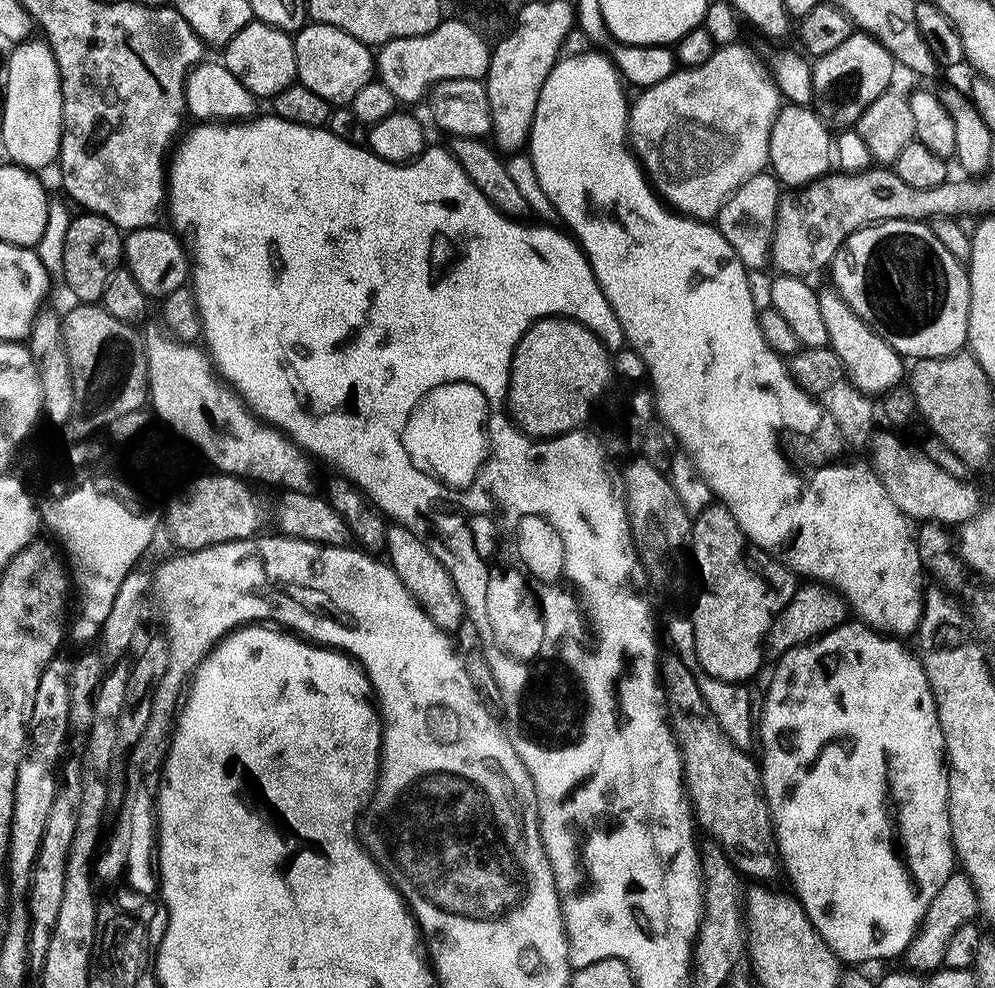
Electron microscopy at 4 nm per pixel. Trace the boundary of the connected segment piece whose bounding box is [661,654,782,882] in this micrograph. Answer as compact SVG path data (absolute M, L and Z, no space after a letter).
M670 654L663 659L661 663L661 681L665 688L665 692L668 698L668 707L669 707L669 720L672 723L672 731L675 734L676 741L679 744L679 750L682 754L683 758L683 772L684 772L684 783L687 786L689 800L692 803L693 815L696 817L697 825L704 831L704 829L708 832L706 833L711 839L718 841L721 843L722 847L726 850L732 850L732 848L736 848L738 850L742 850L745 854L750 858L750 860L738 860L736 867L738 872L743 877L747 879L754 878L756 882L772 882L768 880L772 880L775 878L777 872L779 874L781 867L780 860L780 852L779 852L779 844L776 838L776 827L773 825L773 816L772 816L772 808L769 806L769 799L766 798L766 790L765 790L765 782L763 769L759 766L759 763L756 762L752 758L753 755L751 753L744 752L738 747L734 745L734 742L726 736L726 732L722 730L722 726L718 722L715 714L710 710L710 706L708 706L706 700L704 700L704 696L702 696L702 692L700 692L700 688L698 686L698 682L695 678L695 675L689 670L688 666L684 664L681 658L679 658L675 654Z

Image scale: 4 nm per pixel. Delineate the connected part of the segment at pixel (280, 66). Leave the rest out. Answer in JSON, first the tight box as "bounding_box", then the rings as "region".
{"bounding_box":[222,22,298,98],"region":[[[253,22],[247,24],[229,44],[222,49],[222,63],[250,94],[257,98],[275,98],[298,80],[298,54],[295,39],[289,33],[269,24]]]}

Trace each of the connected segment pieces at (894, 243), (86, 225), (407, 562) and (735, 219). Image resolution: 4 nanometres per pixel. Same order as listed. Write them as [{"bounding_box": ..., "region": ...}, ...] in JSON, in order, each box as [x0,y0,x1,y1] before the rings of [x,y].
[{"bounding_box":[830,220,972,362],"region":[[[918,220],[875,224],[858,230],[838,250],[830,275],[841,298],[902,358],[915,362],[957,356],[969,347],[968,331],[972,313],[972,278],[969,269],[934,238],[931,227]]]},{"bounding_box":[63,212,125,306],"region":[[[93,212],[77,215],[67,231],[65,246],[65,276],[63,287],[72,291],[72,296],[80,304],[93,306],[100,304],[102,293],[106,290],[106,281],[125,263],[125,233],[120,231],[110,218],[102,218]]]},{"bounding_box":[387,523,466,634],"region":[[[393,523],[388,529],[387,559],[390,567],[396,571],[402,586],[406,586],[408,593],[422,606],[422,610],[441,630],[449,634],[456,634],[463,624],[466,624],[466,613],[462,594],[458,594],[458,586],[454,586],[454,578],[450,578],[450,570],[434,558],[430,546],[418,538],[410,530],[406,530],[401,524]]]},{"bounding_box":[718,171,782,274],"region":[[[771,171],[760,172],[750,182],[746,182],[736,193],[722,206],[718,217],[718,227],[722,238],[730,242],[734,254],[743,262],[749,273],[756,274],[765,267],[769,267],[772,259],[772,239],[776,229],[776,218],[782,185]]]}]

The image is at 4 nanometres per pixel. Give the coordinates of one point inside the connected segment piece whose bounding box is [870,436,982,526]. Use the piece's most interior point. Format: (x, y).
(923, 492)

